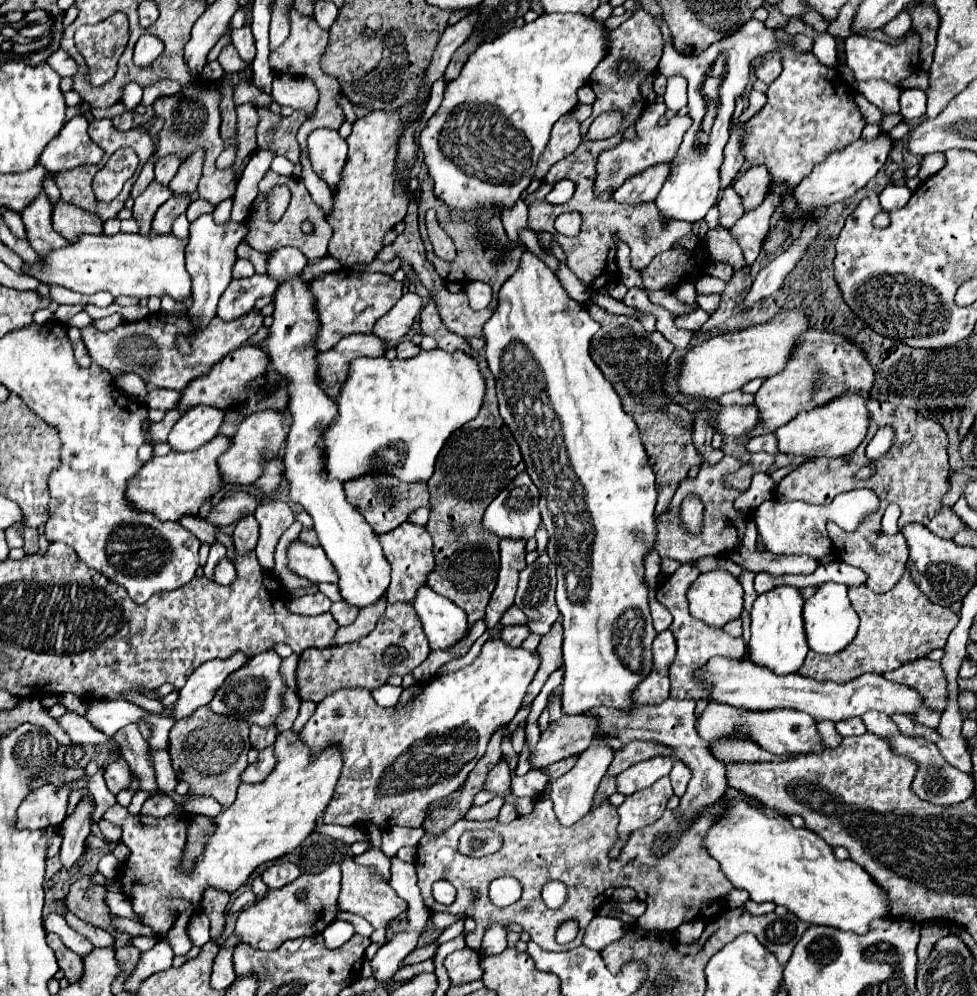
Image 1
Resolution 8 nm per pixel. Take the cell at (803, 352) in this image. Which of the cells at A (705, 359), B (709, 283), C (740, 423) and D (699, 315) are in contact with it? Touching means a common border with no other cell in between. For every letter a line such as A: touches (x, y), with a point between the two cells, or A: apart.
A: touches (791, 355)
B: apart
C: touches (759, 418)
D: apart

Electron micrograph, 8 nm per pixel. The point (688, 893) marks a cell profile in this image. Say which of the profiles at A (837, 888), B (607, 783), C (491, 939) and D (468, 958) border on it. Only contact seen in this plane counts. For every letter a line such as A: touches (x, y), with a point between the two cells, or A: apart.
A: touches (715, 823)
B: touches (600, 803)
C: touches (486, 929)
D: touches (472, 947)

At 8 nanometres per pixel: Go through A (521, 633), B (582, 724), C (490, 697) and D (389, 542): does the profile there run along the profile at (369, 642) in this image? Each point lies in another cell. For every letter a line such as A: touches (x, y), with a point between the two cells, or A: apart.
A: apart
B: apart
C: touches (340, 689)
D: touches (400, 600)

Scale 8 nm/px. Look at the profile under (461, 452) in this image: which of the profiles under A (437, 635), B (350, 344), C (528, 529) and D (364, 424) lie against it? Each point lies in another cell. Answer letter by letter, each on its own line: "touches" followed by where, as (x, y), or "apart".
A: touches (451, 601)
B: apart
C: touches (490, 503)
D: touches (481, 404)

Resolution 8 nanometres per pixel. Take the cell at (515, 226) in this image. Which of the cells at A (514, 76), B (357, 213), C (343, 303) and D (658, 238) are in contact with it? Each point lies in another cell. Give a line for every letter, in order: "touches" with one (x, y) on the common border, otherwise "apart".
A: touches (512, 207)
B: apart
C: apart
D: touches (528, 217)

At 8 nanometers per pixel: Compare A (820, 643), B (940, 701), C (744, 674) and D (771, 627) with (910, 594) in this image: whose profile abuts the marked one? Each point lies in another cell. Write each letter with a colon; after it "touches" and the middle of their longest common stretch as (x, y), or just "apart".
A: touches (852, 639)
B: touches (903, 664)
C: touches (838, 681)
D: touches (803, 660)

